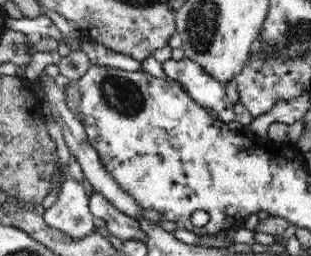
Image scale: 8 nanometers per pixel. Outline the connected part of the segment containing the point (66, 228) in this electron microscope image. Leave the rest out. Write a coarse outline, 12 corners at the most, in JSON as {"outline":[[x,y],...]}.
{"outline":[[63,182],[43,221],[74,238],[93,232],[81,182]]}

